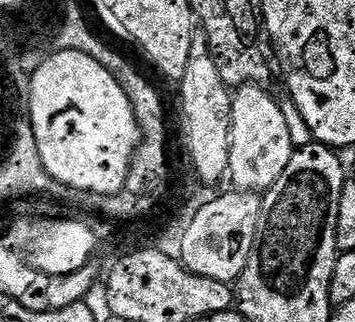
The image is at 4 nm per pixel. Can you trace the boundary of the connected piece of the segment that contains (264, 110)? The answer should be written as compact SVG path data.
M245 84L232 94L232 125L230 139L230 161L228 174L238 190L263 193L286 171L293 159L294 146L287 119L283 116L280 102L273 99L260 84Z

